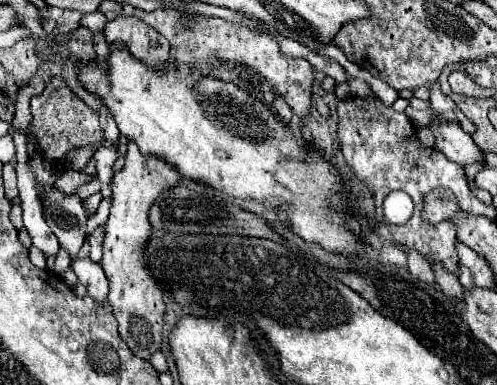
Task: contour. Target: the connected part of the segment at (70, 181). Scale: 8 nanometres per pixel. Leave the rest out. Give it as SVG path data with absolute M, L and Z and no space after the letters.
M64 170L64 172L62 172L62 176L58 178L56 186L58 186L60 190L68 192L68 194L76 194L76 192L78 192L78 188L80 188L82 184L86 184L86 182L90 182L90 180L94 180L94 178L96 178L96 174L94 174L94 176L88 176L88 174L84 174L84 172Z

